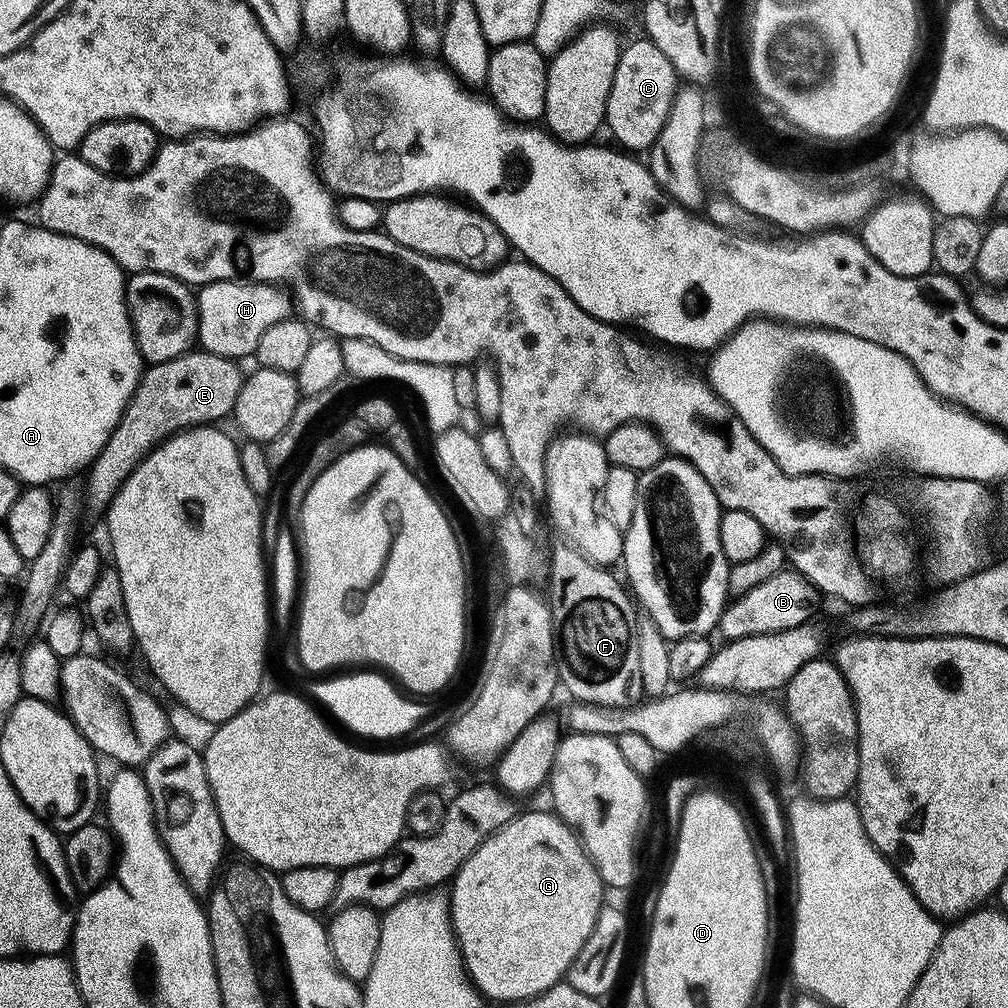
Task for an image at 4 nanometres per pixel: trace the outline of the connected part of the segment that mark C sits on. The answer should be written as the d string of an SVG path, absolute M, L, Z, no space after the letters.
M639 39L621 47L604 115L606 128L612 131L613 138L617 140L613 141L632 154L640 154L651 148L658 134L662 134L662 126L666 124L670 106L678 91L678 77L670 58L666 58L666 54L662 54L652 40Z

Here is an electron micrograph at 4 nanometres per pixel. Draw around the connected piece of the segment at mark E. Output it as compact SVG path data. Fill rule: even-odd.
M189 350L183 356L170 358L170 362L145 367L140 384L134 390L114 434L110 434L106 446L102 446L87 471L88 485L82 488L83 507L88 512L107 513L109 504L126 482L126 478L130 478L130 474L151 454L157 444L164 443L177 432L185 432L187 428L212 426L220 422L216 420L224 420L227 416L229 419L235 413L238 394L244 384L245 373L240 372L239 366L241 365L230 357L220 357L203 350Z

